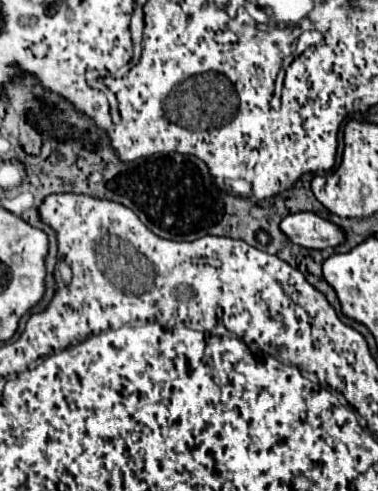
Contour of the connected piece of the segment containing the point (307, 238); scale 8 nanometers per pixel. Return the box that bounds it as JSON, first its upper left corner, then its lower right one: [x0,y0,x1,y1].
[280,212,344,250]

